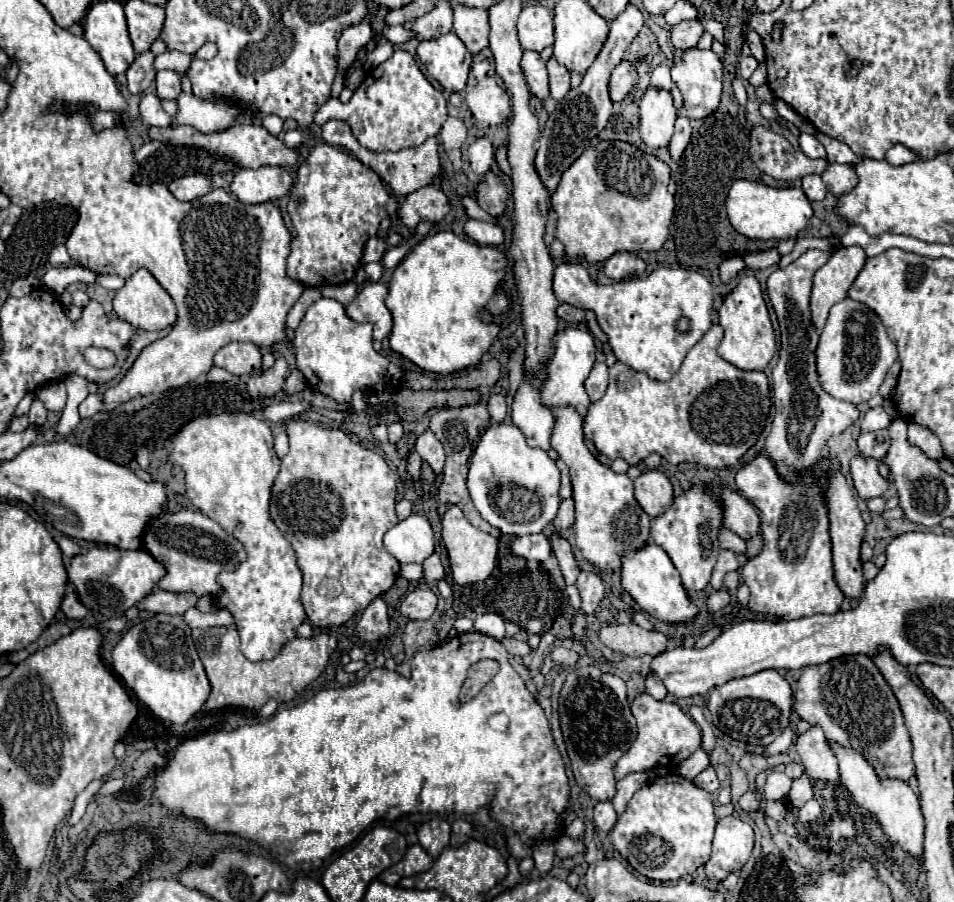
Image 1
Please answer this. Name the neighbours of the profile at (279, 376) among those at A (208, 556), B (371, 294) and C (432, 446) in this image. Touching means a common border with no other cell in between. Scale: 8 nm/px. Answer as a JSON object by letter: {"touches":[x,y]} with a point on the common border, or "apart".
{"A":"apart","B":"apart","C":"apart"}

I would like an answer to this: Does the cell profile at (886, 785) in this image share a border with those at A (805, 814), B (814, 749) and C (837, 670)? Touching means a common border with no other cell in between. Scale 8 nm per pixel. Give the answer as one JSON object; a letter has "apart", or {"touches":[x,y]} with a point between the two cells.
{"A":"apart","B":{"touches":[836,760]},"C":{"touches":[867,761]}}

